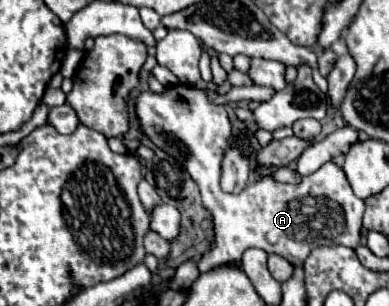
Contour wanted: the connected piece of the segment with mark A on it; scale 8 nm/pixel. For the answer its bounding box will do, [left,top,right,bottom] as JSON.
[137,87,365,273]

